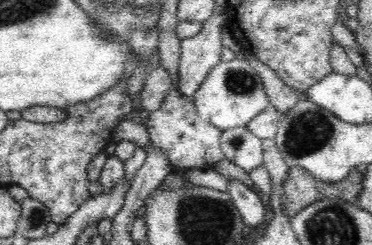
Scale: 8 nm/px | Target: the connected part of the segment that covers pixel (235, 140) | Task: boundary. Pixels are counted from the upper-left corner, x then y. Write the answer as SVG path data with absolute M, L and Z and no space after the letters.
M248 127L221 131L220 142L225 158L247 173L252 173L258 166L263 166L262 139Z

